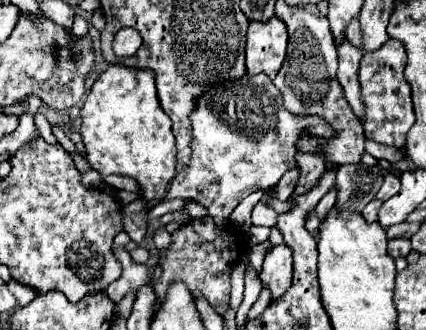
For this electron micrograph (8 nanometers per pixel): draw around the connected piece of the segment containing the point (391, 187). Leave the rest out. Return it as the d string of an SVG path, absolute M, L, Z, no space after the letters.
M386 175L380 191L376 193L376 199L386 201L386 199L390 199L392 195L396 195L398 191L400 191L400 179L398 179L396 175Z

